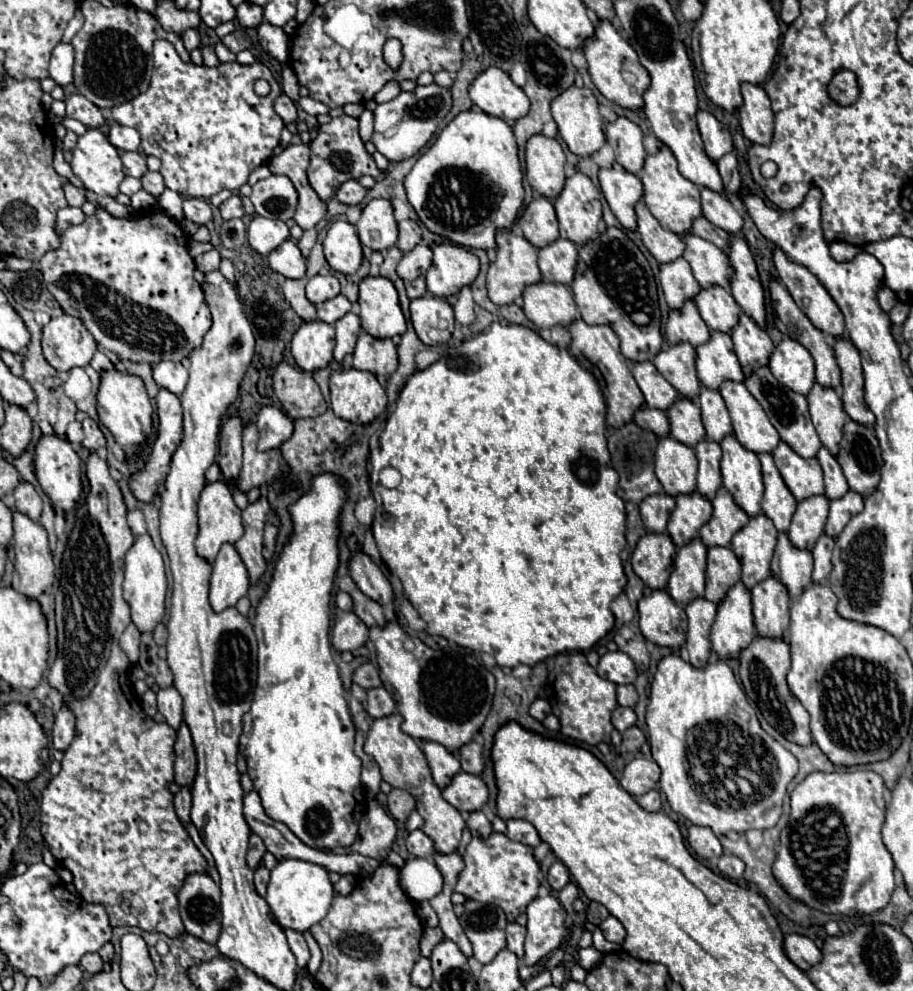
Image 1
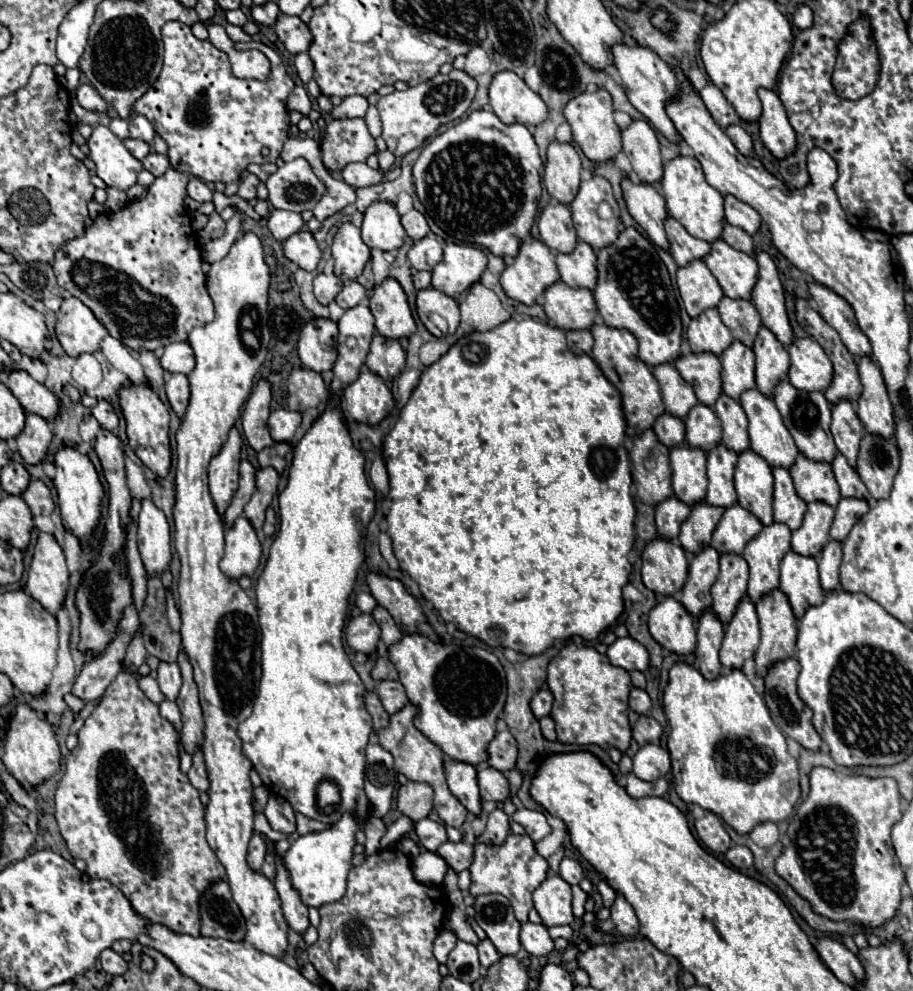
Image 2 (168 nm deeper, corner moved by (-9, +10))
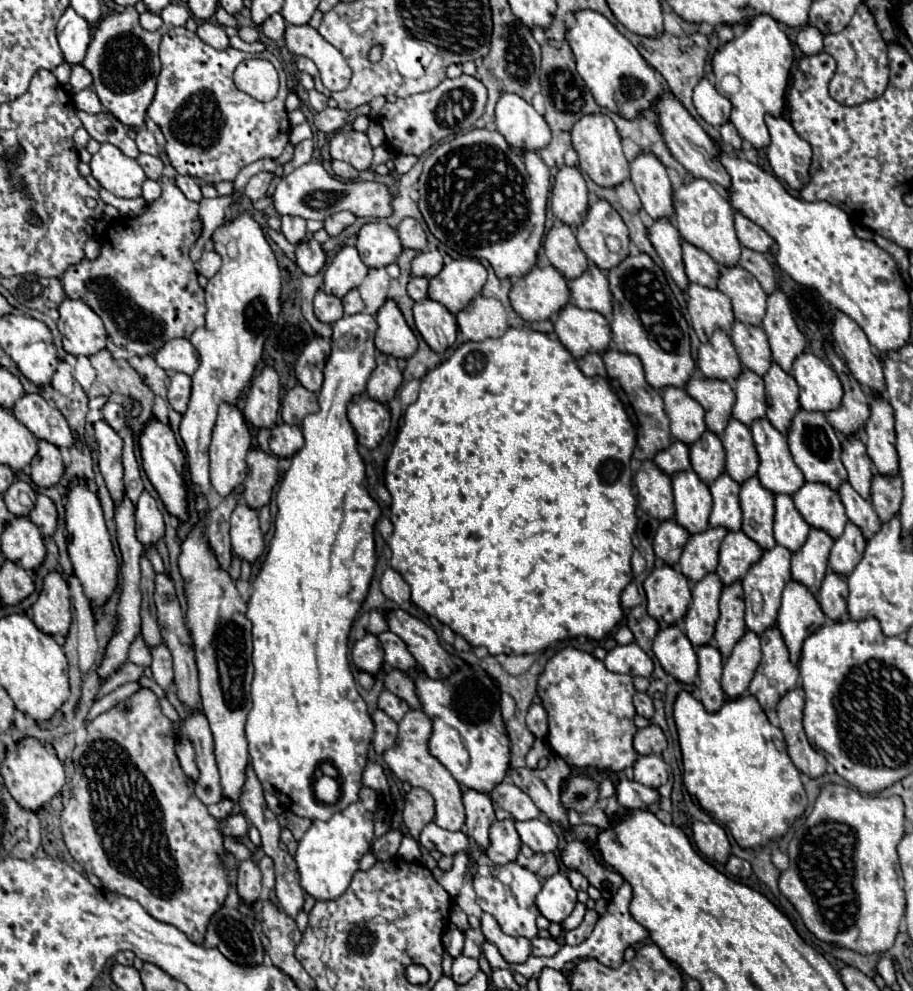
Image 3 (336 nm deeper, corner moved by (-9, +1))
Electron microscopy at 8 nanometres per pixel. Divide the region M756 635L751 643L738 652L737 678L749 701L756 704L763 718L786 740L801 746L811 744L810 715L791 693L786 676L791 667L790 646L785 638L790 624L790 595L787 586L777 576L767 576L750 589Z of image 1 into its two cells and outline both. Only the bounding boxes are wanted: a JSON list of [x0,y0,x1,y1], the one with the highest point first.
[[750,576,790,636],[736,633,812,746]]

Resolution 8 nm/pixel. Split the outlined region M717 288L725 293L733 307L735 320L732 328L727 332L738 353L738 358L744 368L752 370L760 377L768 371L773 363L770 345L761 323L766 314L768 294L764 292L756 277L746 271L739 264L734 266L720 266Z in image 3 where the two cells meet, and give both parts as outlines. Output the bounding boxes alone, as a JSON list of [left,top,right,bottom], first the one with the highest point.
[[717,264,768,326],[727,319,773,377]]

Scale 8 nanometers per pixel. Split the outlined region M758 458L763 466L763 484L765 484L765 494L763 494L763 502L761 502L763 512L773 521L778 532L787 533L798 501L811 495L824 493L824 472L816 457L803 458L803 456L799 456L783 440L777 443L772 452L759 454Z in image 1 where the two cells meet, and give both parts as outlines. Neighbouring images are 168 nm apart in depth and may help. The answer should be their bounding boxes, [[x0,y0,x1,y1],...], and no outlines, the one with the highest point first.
[[770,440,824,501],[758,453,798,533]]

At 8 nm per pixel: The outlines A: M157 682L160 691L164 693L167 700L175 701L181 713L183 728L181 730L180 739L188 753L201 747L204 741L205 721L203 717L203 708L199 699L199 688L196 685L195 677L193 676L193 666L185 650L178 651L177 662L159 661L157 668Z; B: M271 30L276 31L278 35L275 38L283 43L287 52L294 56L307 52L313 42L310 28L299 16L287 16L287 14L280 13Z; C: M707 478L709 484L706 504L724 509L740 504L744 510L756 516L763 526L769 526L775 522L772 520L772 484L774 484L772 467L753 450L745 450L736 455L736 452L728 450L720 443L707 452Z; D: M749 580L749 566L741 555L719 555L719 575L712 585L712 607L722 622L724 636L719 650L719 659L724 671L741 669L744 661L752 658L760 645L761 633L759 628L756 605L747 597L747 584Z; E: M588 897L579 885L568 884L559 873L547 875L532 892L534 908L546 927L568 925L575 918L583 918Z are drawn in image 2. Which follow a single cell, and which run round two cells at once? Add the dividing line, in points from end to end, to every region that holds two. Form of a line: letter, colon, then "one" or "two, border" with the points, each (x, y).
A: two, border (177, 662), (181, 683), (175, 701)
B: one
C: two, border (737, 455), (733, 471), (737, 503)
D: two, border (746, 597), (737, 604), (732, 617), (725, 627)
E: two, border (571, 885), (571, 909), (575, 917)

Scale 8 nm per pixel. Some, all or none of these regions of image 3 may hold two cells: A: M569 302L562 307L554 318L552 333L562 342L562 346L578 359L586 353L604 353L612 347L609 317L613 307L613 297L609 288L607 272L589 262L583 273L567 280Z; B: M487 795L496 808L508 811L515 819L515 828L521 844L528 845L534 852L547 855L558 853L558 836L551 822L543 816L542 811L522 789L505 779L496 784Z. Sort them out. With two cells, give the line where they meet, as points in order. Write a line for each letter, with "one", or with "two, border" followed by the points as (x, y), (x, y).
A: two, border (569, 302), (580, 308), (597, 310), (608, 318)
B: two, border (543, 817), (537, 816), (515, 822)

